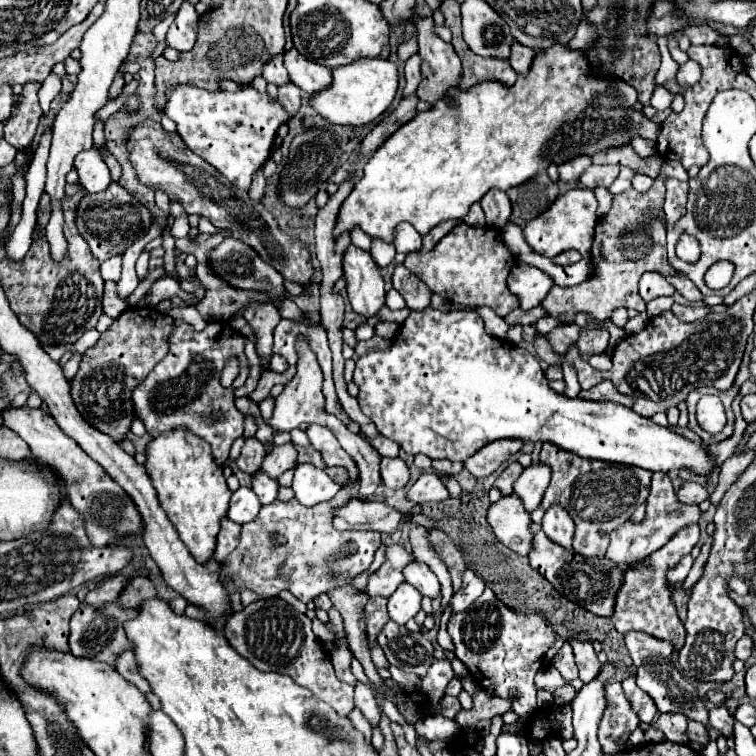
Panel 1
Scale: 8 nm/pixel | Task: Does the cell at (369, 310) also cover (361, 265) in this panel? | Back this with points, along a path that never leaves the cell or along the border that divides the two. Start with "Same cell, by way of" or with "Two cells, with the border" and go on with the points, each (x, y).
Same cell, by way of (370, 284)

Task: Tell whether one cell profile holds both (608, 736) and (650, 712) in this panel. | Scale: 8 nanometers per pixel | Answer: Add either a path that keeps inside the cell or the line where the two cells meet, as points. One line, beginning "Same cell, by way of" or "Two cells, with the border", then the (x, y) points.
Two cells, with the border (622, 682), (625, 696), (628, 696), (633, 708), (636, 709), (640, 722)

